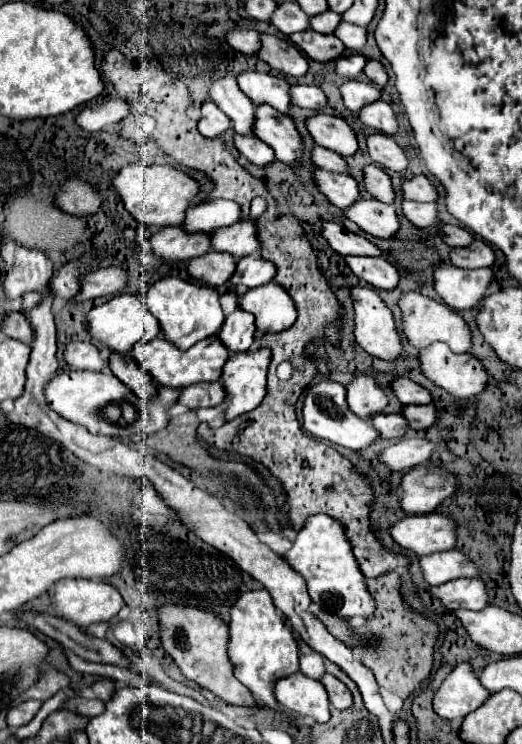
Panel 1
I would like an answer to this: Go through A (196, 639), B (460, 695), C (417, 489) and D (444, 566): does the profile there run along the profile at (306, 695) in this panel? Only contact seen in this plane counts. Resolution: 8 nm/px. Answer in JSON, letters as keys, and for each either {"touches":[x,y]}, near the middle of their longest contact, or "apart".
{"A":"apart","B":"apart","C":"apart","D":"apart"}

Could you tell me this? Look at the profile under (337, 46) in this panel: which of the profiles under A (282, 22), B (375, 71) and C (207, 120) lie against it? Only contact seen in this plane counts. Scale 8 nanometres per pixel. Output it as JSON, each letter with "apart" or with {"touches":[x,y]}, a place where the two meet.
{"A":{"touches":[299,31]},"B":"apart","C":"apart"}

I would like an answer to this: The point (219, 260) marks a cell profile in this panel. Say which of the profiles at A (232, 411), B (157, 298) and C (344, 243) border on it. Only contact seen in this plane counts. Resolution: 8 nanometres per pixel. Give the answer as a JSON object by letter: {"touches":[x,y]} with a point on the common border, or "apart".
{"A":"apart","B":{"touches":[203,283]},"C":"apart"}

